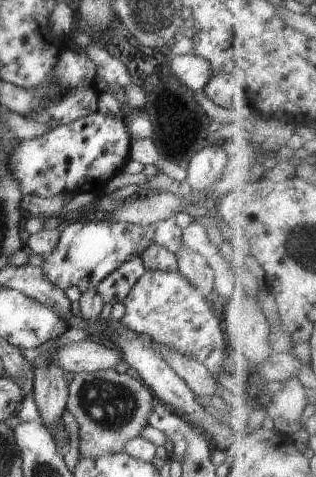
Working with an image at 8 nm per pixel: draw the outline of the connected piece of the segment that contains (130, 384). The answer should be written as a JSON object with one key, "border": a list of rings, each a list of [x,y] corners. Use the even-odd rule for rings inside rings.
{"border":[[[107,369],[74,373],[68,385],[66,410],[75,416],[79,424],[81,457],[95,458],[123,451],[128,440],[140,436],[156,403],[153,393],[132,372],[121,374],[115,369]]]}

